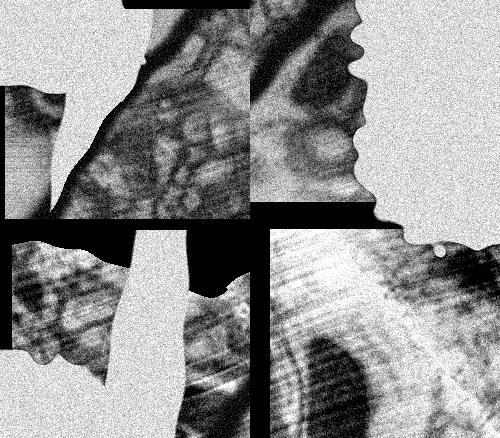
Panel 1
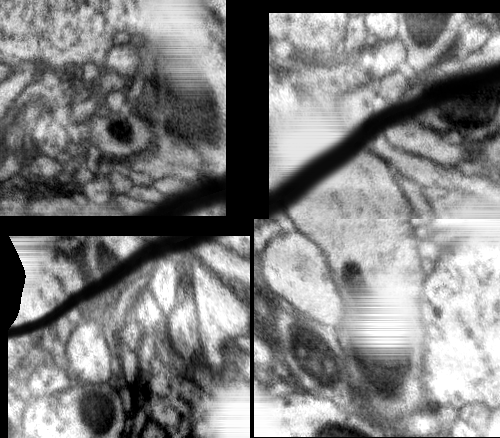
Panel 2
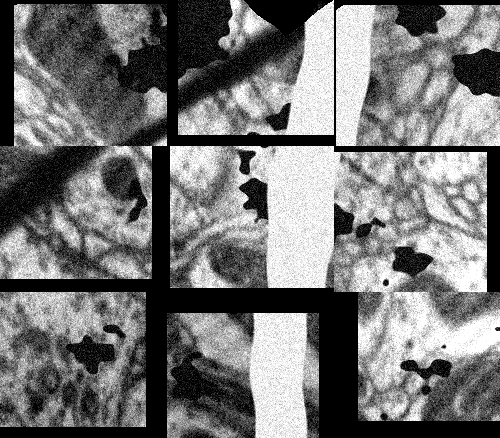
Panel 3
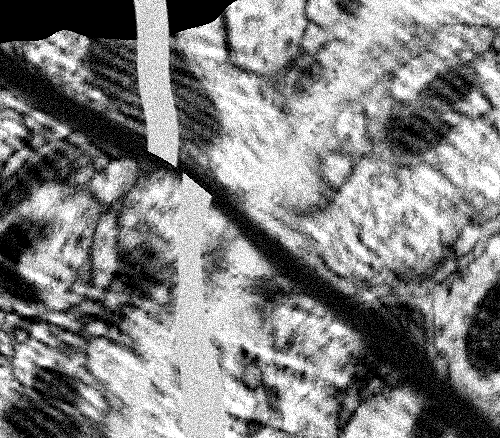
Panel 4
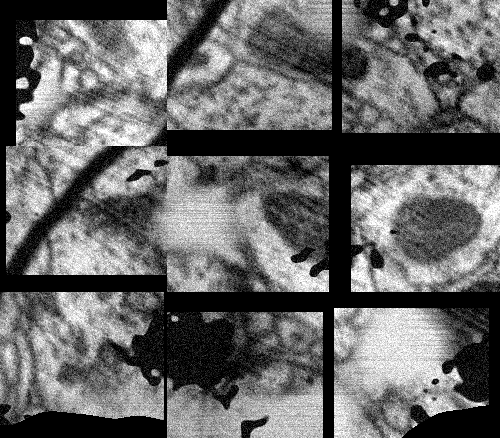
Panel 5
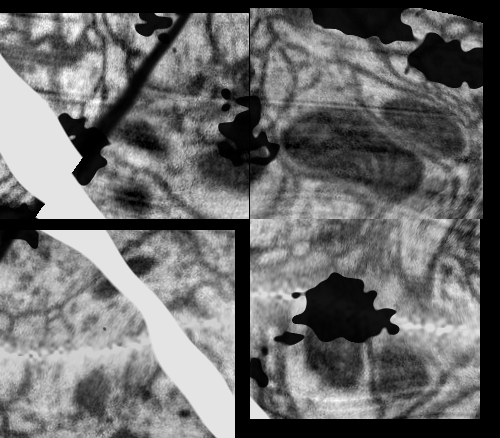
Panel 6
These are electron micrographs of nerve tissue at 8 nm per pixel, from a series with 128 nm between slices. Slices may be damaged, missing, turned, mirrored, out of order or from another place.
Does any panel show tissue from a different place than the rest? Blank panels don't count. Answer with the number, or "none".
none

